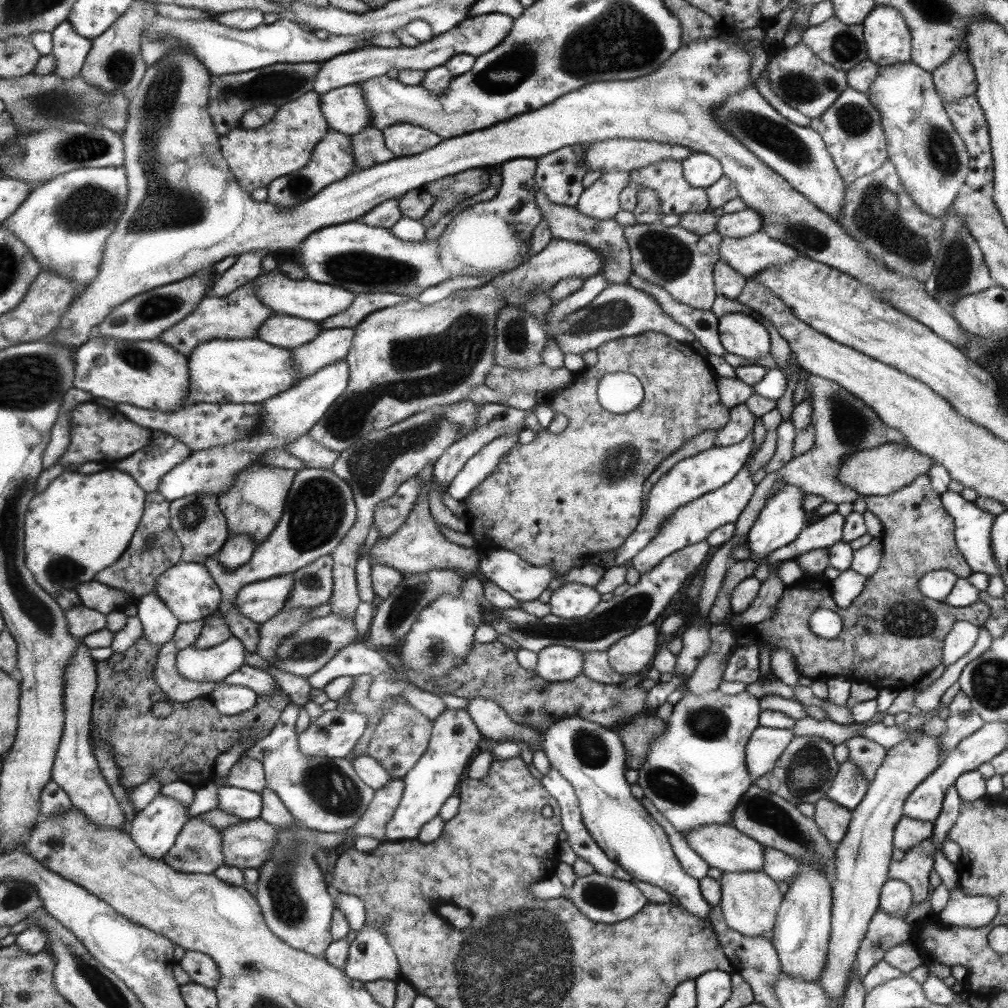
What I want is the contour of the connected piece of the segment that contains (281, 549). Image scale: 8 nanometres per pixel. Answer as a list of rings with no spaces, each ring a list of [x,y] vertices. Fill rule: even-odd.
[[[305,467],[296,472],[291,490],[288,492],[287,502],[284,504],[284,514],[277,523],[276,529],[268,539],[259,546],[255,546],[255,551],[248,563],[229,572],[221,568],[220,562],[215,560],[214,556],[202,562],[220,589],[220,604],[217,612],[228,624],[232,636],[241,642],[245,651],[249,653],[257,651],[259,631],[257,623],[247,622],[236,609],[237,591],[245,585],[276,579],[277,576],[291,575],[307,567],[320,556],[331,555],[343,542],[345,534],[349,532],[355,520],[356,504],[351,486],[331,470]]]

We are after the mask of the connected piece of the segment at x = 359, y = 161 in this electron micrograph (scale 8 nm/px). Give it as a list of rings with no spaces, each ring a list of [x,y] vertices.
[[[371,126],[349,138],[352,143],[353,168],[361,170],[394,159],[384,145],[382,132]]]

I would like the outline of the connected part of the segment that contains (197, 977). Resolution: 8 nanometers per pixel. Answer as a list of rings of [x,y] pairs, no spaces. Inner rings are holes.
[[[193,950],[186,951],[179,963],[192,976],[193,982],[216,989],[221,973],[210,956]]]

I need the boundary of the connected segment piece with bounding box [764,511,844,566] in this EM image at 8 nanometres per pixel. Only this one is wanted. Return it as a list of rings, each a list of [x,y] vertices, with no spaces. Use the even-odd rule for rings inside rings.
[[[833,512],[819,518],[817,523],[804,526],[797,539],[789,545],[769,552],[765,559],[765,565],[781,563],[785,560],[793,560],[805,552],[816,551],[819,548],[833,547],[843,539],[844,517]]]

